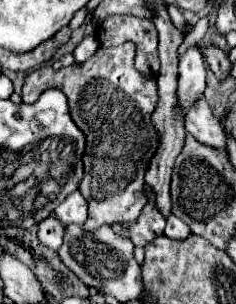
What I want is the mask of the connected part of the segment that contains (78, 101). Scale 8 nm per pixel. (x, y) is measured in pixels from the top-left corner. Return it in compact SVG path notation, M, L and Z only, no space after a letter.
M123 43L117 47L99 47L85 63L73 63L55 71L51 65L31 71L23 81L21 97L25 103L49 89L61 89L71 107L71 117L87 137L83 155L85 177L79 191L89 203L89 219L83 223L85 231L99 229L101 225L137 221L147 203L143 195L143 175L149 167L159 139L151 125L151 113L157 107L157 83L133 67L135 45Z

